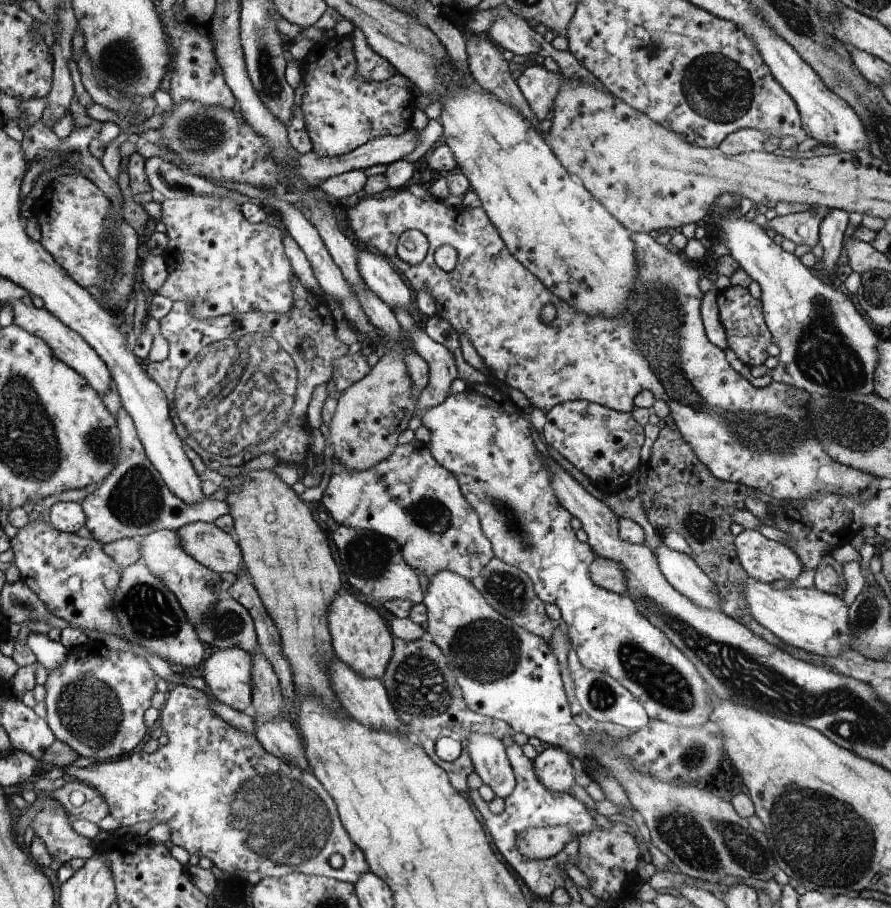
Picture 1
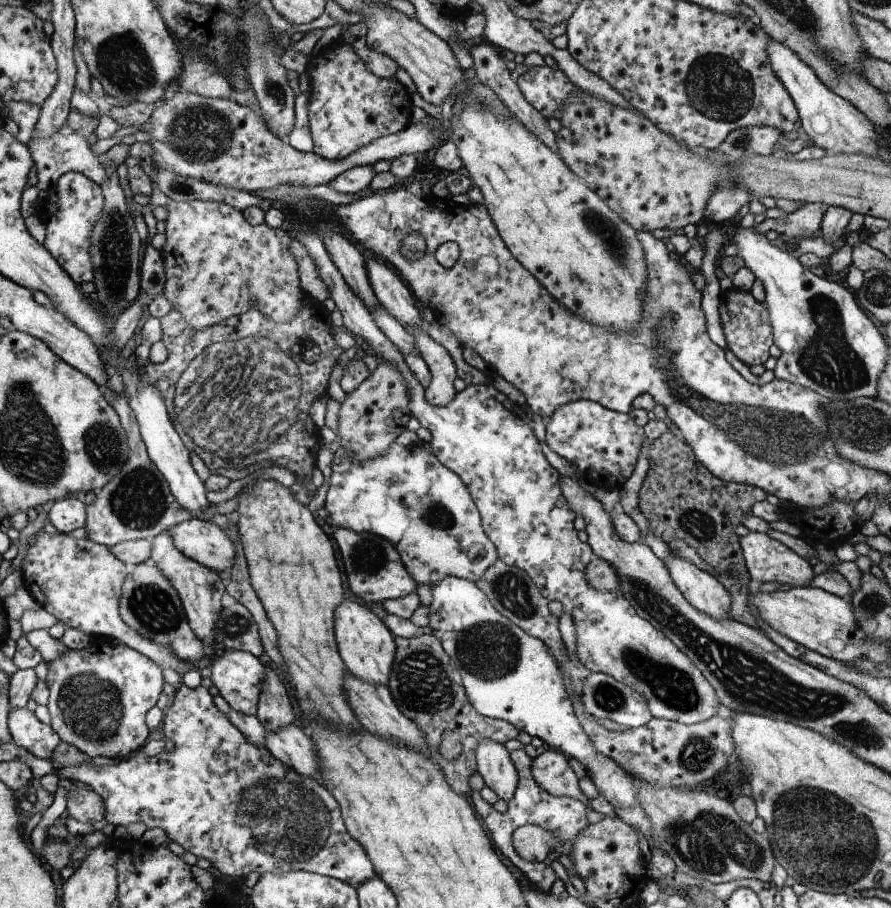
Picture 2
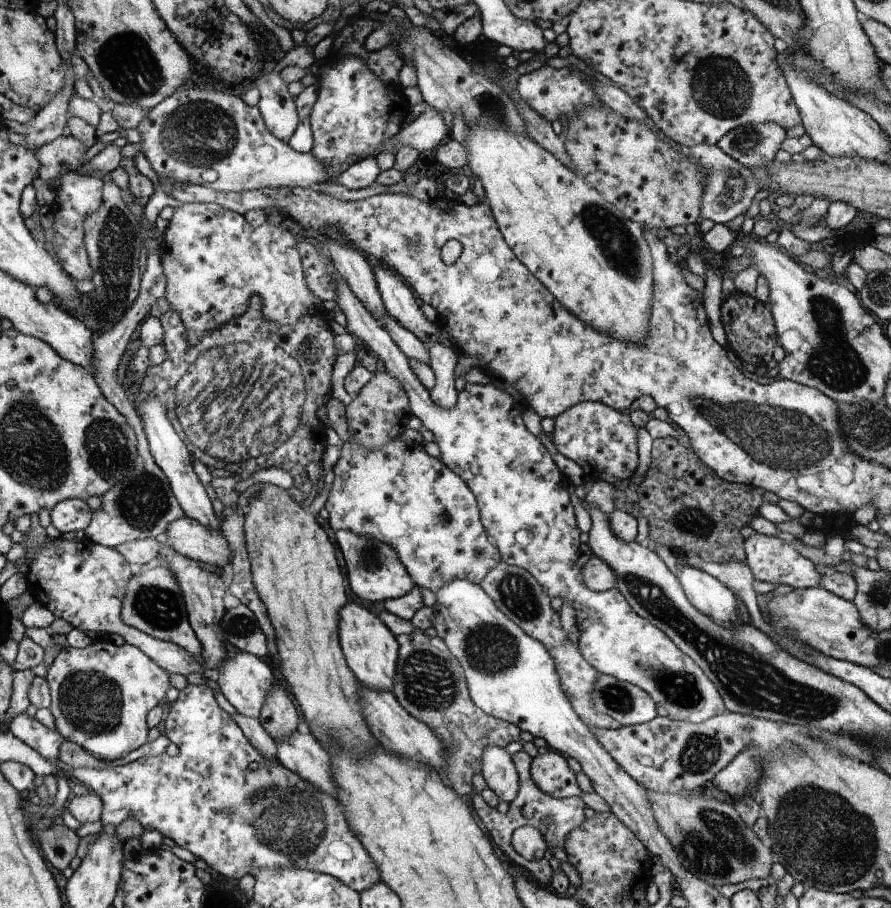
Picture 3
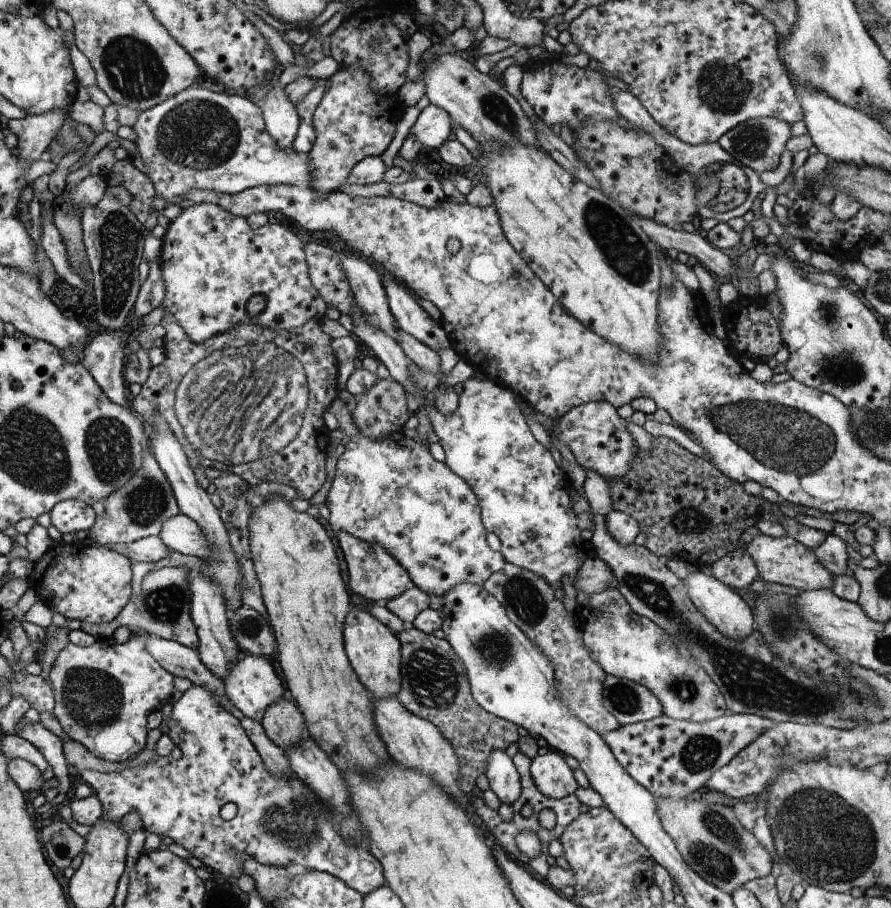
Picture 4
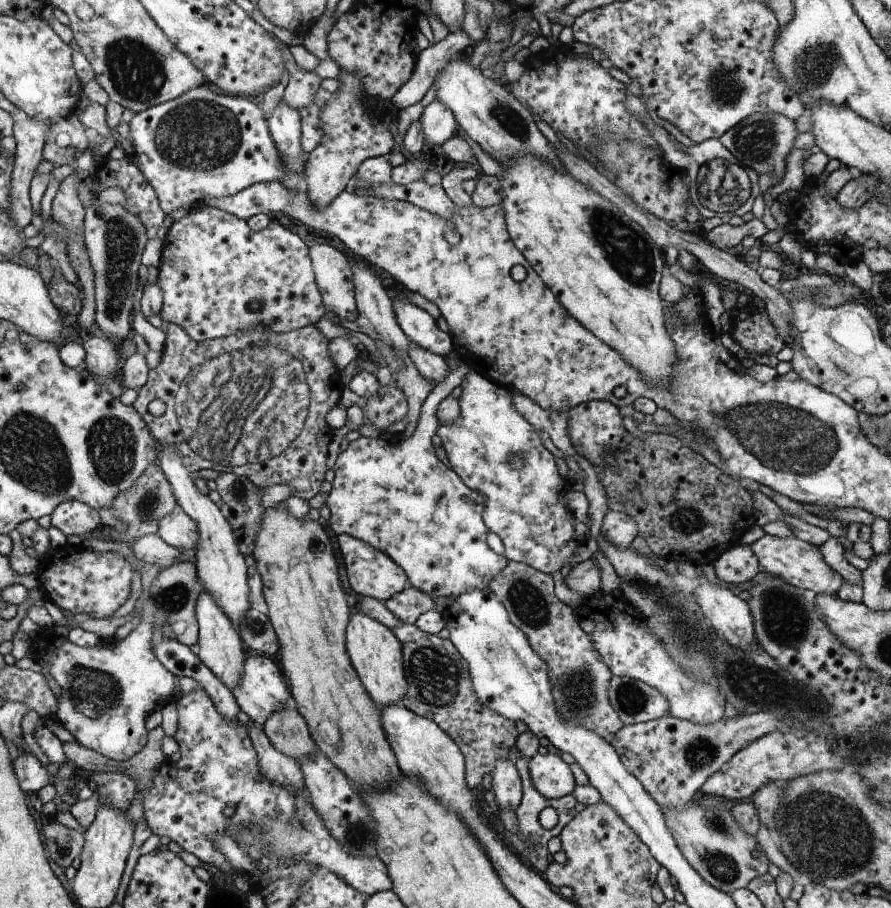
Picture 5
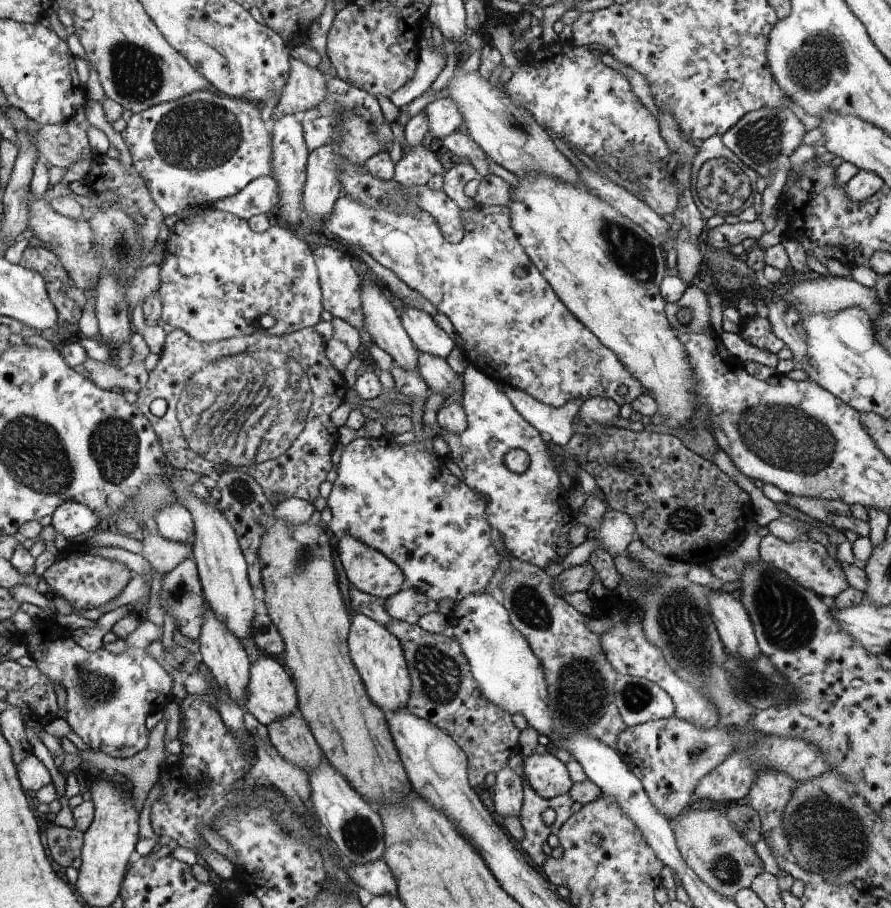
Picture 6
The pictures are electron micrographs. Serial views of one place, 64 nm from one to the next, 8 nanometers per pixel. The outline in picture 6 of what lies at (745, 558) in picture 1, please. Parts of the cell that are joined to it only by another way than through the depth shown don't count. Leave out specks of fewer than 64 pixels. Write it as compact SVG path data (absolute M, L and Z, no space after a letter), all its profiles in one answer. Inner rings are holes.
M768 535L760 542L760 558L772 564L777 570L791 577L799 586L824 598L836 596L849 585L840 562L836 563L828 554L827 548L813 540L782 541L779 537Z

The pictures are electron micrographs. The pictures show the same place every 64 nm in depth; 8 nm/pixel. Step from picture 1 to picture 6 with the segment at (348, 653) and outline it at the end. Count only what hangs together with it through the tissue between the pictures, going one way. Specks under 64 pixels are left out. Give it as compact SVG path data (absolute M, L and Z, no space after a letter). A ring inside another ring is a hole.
M357 613L351 625L351 636L348 636L347 646L352 650L355 668L360 672L371 701L378 704L384 712L405 708L411 699L411 676L399 638L386 626Z

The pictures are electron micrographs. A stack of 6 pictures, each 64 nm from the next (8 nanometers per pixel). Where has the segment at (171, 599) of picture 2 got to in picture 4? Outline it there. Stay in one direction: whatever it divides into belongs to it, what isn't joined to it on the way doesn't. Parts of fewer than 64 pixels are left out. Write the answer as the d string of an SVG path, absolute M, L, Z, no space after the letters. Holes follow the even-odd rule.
M184 566L149 571L141 581L140 594L131 596L131 602L116 619L104 625L82 623L81 629L100 639L113 636L118 627L129 627L133 631L144 628L146 635L170 638L196 651L199 648L199 634L191 616L192 594L188 588L188 576L189 570Z

